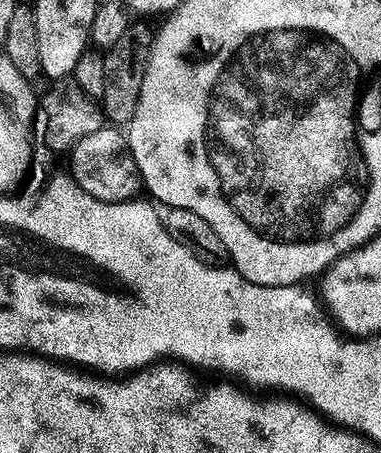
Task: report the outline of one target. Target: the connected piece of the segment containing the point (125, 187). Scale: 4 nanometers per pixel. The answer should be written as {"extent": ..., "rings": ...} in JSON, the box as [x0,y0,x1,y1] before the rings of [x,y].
{"extent":[68,125,143,203],"rings":[[[104,125],[96,129],[96,133],[88,133],[68,152],[70,167],[68,173],[84,189],[84,193],[92,193],[99,203],[129,203],[139,198],[138,190],[143,190],[142,174],[136,165],[136,157],[132,157],[130,140],[122,135],[117,126]]]}

